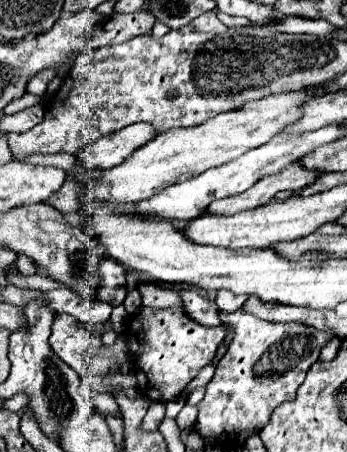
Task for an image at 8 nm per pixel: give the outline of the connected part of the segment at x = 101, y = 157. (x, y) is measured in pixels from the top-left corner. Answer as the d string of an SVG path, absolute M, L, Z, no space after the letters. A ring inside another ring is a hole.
M139 122L131 124L119 132L107 134L99 138L95 144L89 144L81 152L75 154L79 166L85 170L107 170L117 164L121 164L131 152L147 144L157 132L153 130L151 124Z

